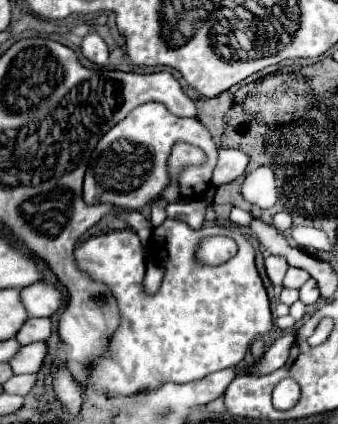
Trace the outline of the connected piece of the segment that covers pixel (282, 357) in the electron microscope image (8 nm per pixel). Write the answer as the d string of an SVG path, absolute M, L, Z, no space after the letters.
M286 334L282 338L278 338L264 354L264 358L258 362L256 366L256 372L258 374L270 374L278 368L282 368L288 360L288 352L290 352L290 346L292 346L295 341L293 334Z

